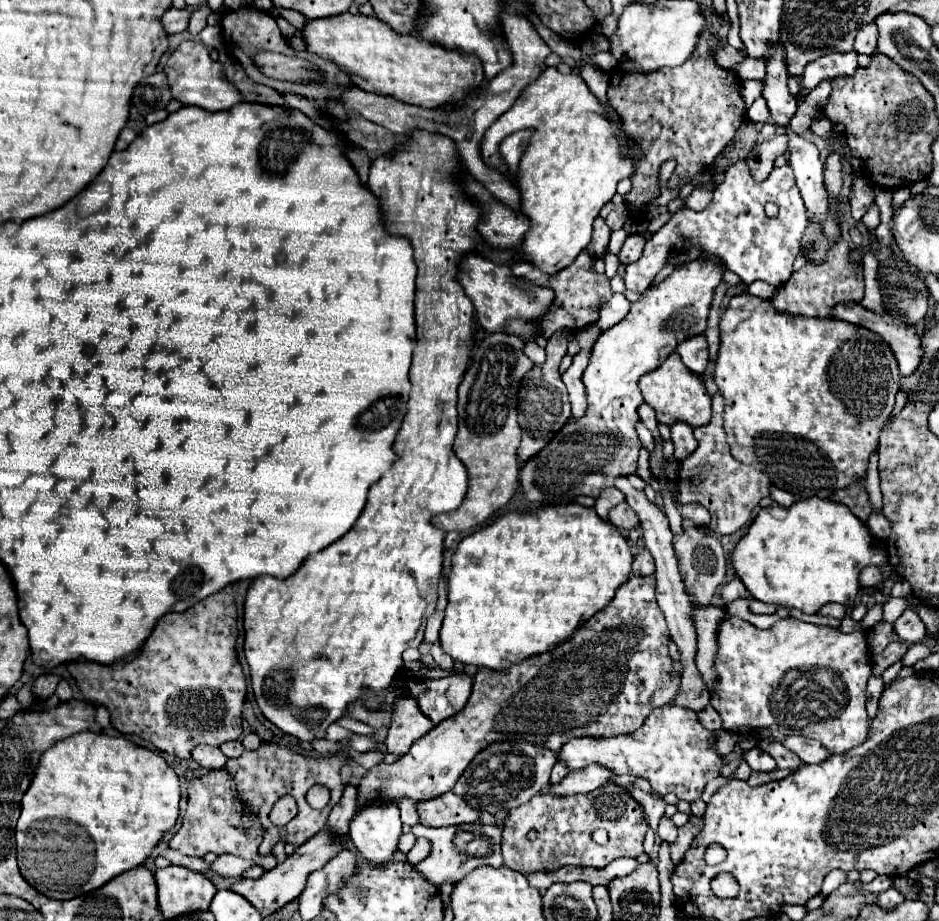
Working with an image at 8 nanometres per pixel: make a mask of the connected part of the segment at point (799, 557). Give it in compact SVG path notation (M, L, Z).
M814 496L794 502L790 508L782 508L778 504L762 508L748 534L734 548L732 562L736 568L736 576L744 582L752 598L766 604L798 608L806 614L816 614L818 608L826 602L852 604L860 588L858 576L862 568L882 566L886 562L886 554L880 546L876 546L876 538L870 534L866 522L854 516L846 504Z

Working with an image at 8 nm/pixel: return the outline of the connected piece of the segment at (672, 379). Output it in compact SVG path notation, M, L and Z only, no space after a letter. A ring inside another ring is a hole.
M676 352L668 356L668 360L660 368L656 368L656 372L640 378L640 390L644 394L644 402L656 410L656 418L662 424L672 426L676 422L686 422L696 428L704 426L710 420L710 394L706 392L700 378L682 364Z

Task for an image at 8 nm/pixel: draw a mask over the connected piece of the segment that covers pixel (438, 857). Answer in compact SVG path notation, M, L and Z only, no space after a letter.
M418 823L412 826L411 832L416 837L425 837L432 842L432 852L430 852L422 862L418 862L414 868L416 868L416 870L426 878L426 882L432 884L438 892L442 890L442 886L444 886L446 882L452 882L452 884L454 884L456 878L464 878L468 872L472 872L472 870L476 870L476 868L480 868L480 866L484 866L484 864L494 864L494 868L500 868L500 866L502 866L500 840L494 840L494 842L492 842L490 854L484 854L484 856L468 856L468 854L456 850L454 844L452 844L454 836L458 834L456 828L433 828Z

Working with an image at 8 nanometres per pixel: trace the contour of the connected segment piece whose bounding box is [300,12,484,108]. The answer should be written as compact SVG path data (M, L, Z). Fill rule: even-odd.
M340 14L332 18L306 20L300 28L306 52L316 54L338 68L346 70L352 84L376 94L392 94L394 98L422 108L440 108L440 104L456 104L472 84L480 82L484 70L474 56L458 56L438 44L420 42L412 36L396 34L376 16Z

